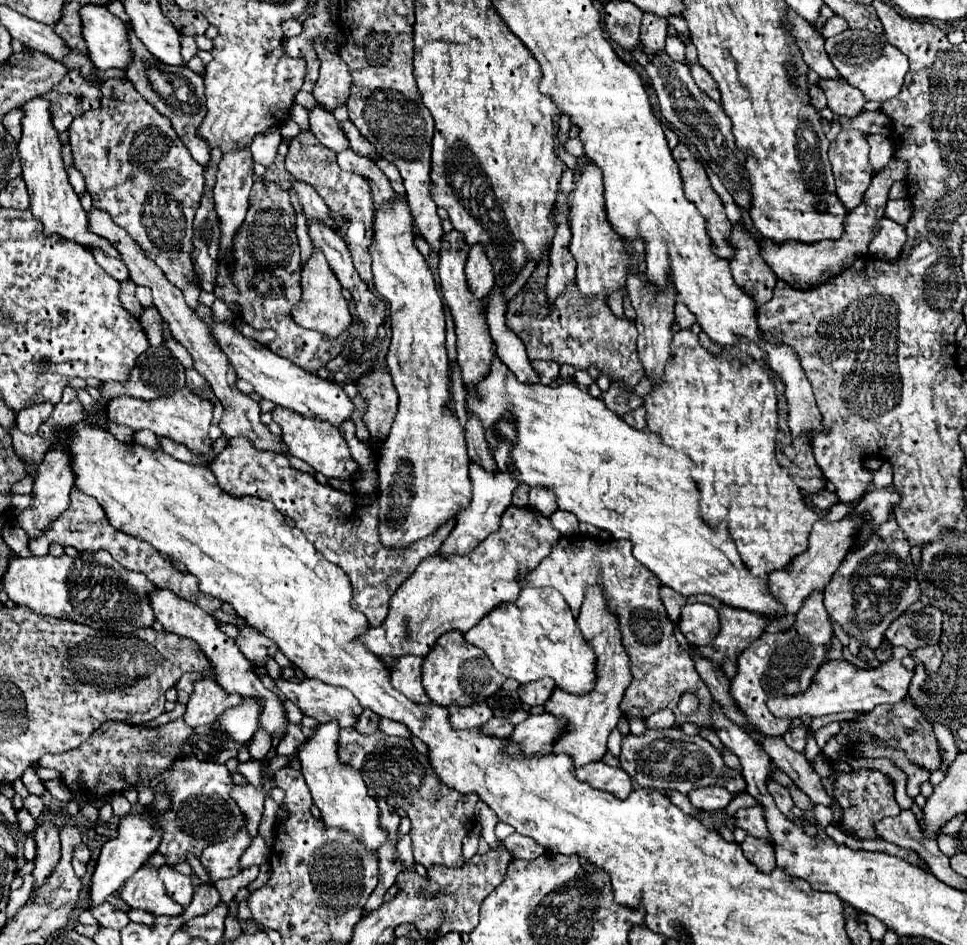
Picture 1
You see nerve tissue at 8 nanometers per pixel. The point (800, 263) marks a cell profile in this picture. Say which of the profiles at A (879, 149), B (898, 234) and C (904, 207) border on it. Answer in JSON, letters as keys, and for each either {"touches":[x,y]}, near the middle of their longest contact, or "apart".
{"A":{"touches":[885,166]},"B":{"touches":[874,234]},"C":{"touches":[884,208]}}

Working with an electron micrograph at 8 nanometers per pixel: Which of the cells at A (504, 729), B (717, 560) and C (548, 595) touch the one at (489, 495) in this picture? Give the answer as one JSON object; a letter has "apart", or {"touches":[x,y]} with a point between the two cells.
{"A":"apart","B":{"touches":[516,475]},"C":"apart"}

